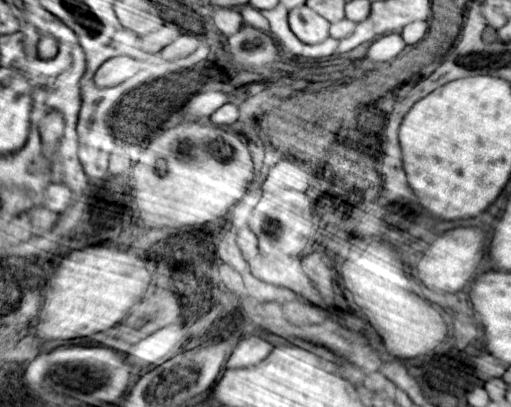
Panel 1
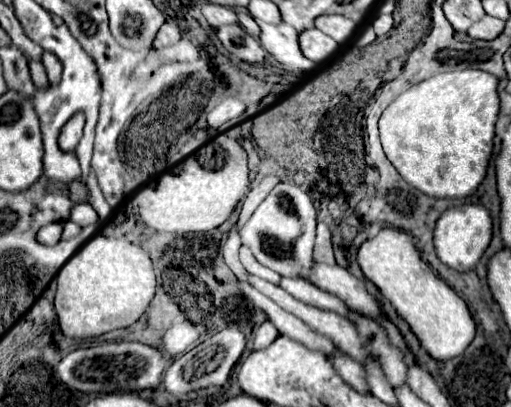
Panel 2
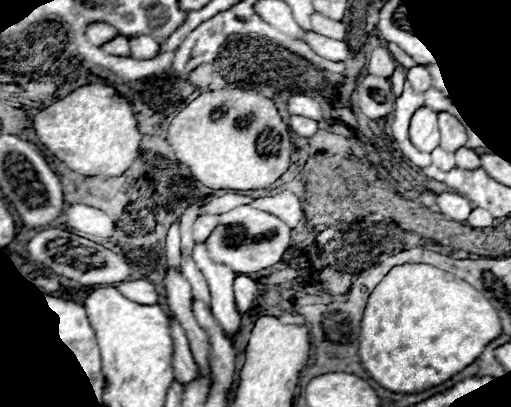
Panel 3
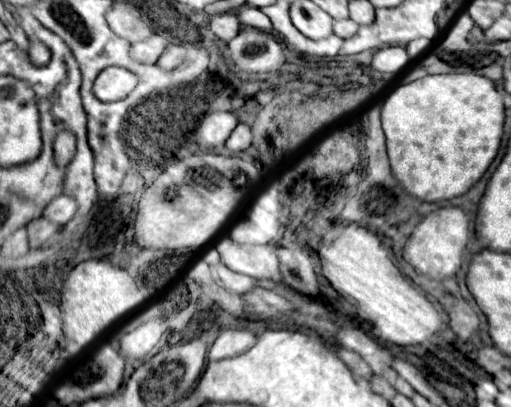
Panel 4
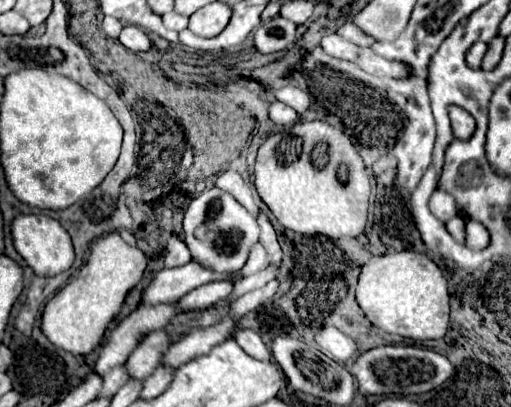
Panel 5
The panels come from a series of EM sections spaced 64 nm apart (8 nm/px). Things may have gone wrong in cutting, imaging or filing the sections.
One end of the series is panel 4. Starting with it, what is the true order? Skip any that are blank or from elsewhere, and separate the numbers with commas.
4, 1, 3, 5, 2

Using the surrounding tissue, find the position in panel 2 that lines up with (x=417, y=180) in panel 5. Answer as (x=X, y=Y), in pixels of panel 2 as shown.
(x=105, y=197)

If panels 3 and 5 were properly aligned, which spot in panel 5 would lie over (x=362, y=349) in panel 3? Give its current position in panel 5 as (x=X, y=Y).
(x=74, y=201)

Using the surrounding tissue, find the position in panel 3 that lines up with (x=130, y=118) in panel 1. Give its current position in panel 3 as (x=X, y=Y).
(x=244, y=58)

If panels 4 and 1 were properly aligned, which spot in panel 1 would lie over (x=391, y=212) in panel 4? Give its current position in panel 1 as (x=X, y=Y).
(x=405, y=228)

